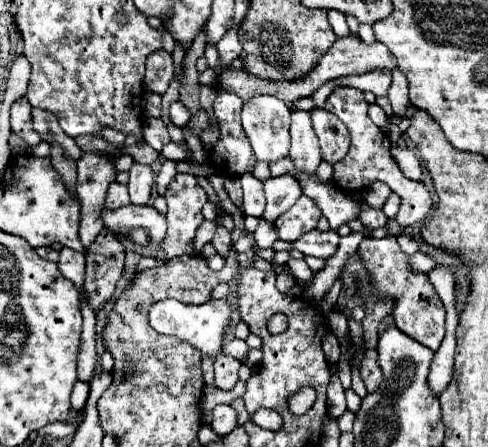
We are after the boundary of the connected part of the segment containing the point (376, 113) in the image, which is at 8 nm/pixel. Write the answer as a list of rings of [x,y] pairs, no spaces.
[[[371,103],[371,105],[369,105],[369,117],[371,117],[381,129],[385,129],[385,123],[389,121],[387,115],[385,115],[385,111],[383,111],[377,103]]]

